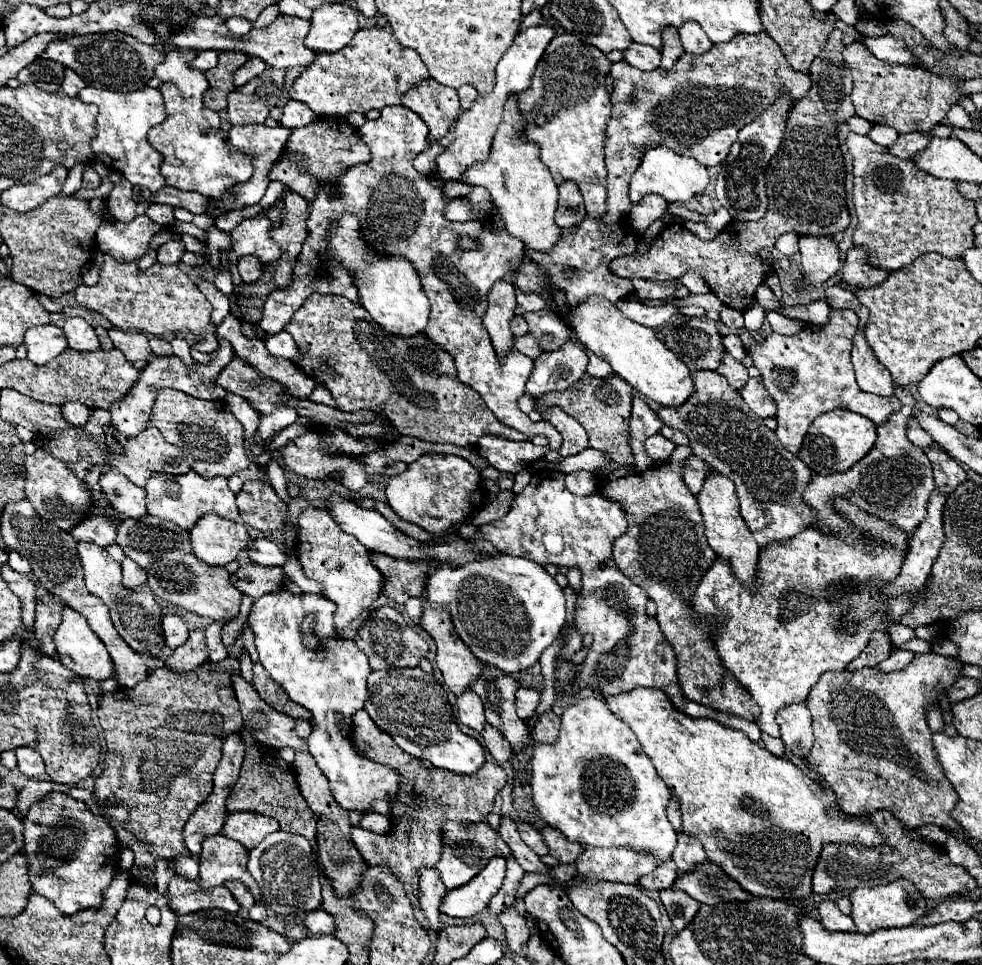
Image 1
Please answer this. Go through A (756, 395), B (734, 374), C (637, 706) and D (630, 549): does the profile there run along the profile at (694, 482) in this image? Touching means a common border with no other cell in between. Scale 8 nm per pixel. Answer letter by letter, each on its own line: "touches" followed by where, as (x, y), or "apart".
A: apart
B: apart
C: apart
D: touches (683, 479)

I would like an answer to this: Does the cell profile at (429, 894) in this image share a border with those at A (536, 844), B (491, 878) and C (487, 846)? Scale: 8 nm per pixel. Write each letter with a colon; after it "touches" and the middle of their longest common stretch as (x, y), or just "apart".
A: apart
B: touches (441, 902)
C: touches (440, 878)

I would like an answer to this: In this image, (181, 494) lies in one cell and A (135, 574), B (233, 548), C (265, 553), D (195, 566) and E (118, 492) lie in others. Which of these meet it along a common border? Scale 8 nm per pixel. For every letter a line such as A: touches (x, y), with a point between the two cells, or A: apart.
A: apart
B: touches (217, 514)
C: apart
D: touches (168, 521)
E: touches (145, 500)

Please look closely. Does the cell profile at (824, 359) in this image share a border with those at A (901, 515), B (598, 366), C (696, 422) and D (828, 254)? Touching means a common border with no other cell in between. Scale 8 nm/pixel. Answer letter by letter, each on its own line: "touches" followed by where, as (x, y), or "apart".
A: touches (894, 412)
B: apart
C: touches (782, 444)
D: apart

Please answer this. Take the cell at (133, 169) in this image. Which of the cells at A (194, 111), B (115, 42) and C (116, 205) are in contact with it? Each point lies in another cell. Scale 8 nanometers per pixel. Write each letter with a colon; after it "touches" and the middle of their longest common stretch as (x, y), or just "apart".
A: touches (149, 141)
B: touches (115, 90)
C: touches (128, 180)

